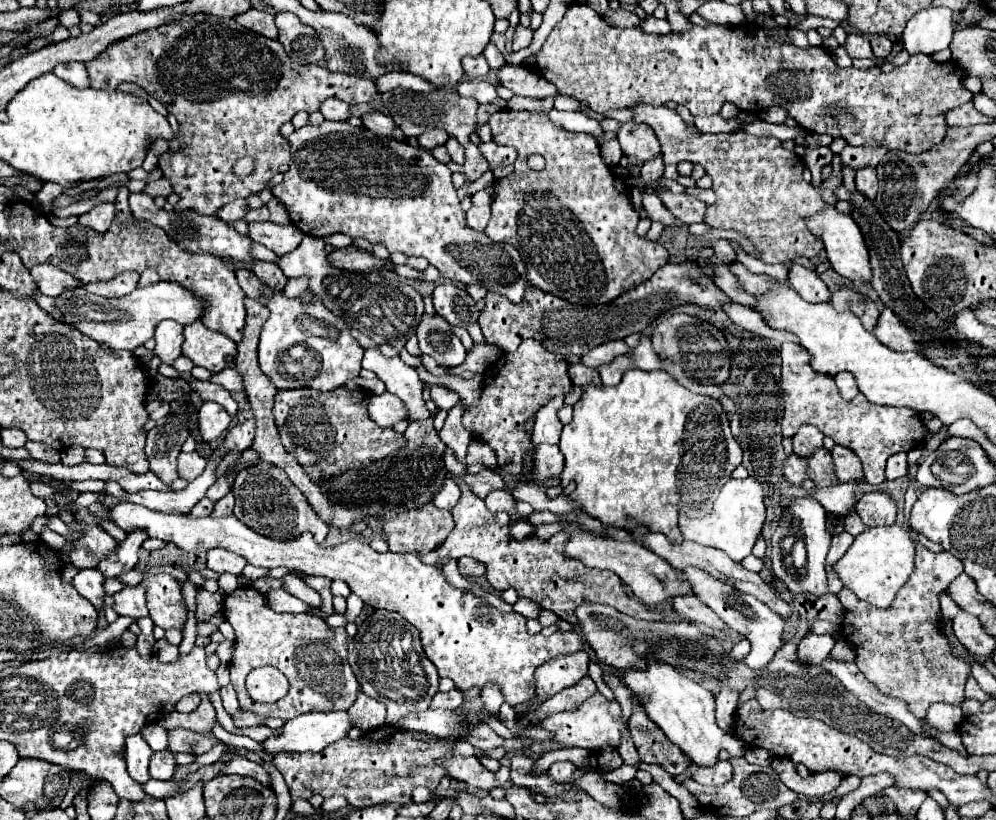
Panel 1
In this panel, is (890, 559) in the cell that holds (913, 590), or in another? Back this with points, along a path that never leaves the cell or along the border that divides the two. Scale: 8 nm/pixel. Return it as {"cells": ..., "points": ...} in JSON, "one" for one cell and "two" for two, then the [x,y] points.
{"cells":"two","points":[[876,606],[877,608],[888,608],[893,603],[897,592],[909,579],[911,572],[914,570],[917,544]]}

